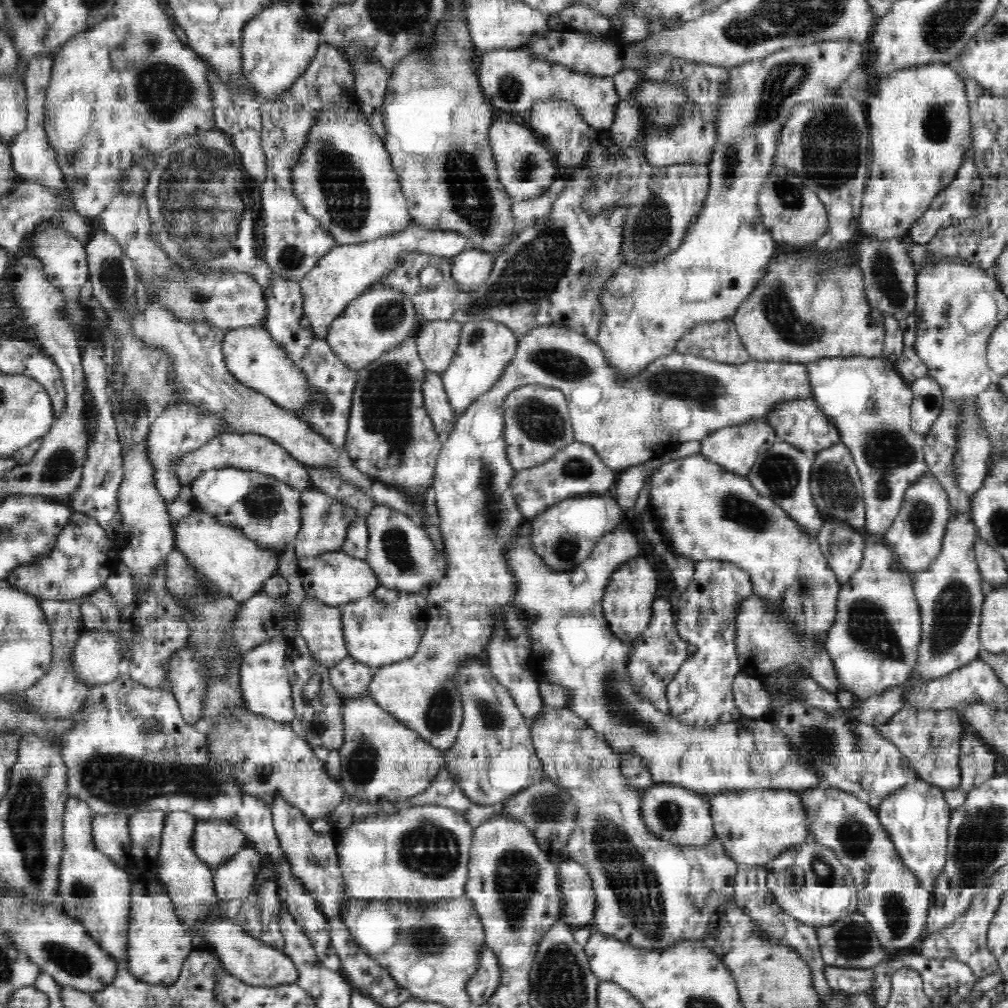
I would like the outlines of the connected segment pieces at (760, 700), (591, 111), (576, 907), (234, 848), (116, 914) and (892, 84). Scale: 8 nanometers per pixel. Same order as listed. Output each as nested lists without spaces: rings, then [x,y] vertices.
[[[739,671],[733,680],[733,700],[743,717],[760,719],[770,710],[770,696],[760,677]]]
[[[522,45],[514,49],[488,49],[488,54],[480,58],[477,75],[480,89],[493,107],[504,108],[514,116],[527,119],[536,102],[551,98],[565,99],[577,105],[581,116],[599,133],[607,133],[611,128],[621,101],[612,77],[595,77],[572,71],[567,66],[548,61],[544,55],[532,53]]]
[[[568,857],[558,866],[558,880],[565,923],[573,927],[590,926],[597,899],[588,869],[574,857]]]
[[[219,818],[198,820],[194,827],[194,842],[196,855],[212,869],[249,846],[242,830],[232,822]]]
[[[72,797],[66,802],[58,892],[64,900],[64,904],[61,904],[64,912],[85,925],[88,934],[110,955],[116,957],[119,968],[126,968],[125,953],[132,896],[130,876],[128,869],[122,868],[105,853],[97,851],[93,842],[95,816],[89,805],[82,800]]]
[[[932,63],[894,71],[876,82],[877,88],[864,107],[870,131],[869,179],[863,196],[859,232],[863,238],[903,238],[932,204],[938,192],[949,185],[962,166],[971,144],[969,99],[964,79],[953,64]]]

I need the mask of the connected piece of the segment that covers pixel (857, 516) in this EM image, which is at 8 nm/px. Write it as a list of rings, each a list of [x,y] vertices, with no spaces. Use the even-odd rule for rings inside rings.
[[[834,443],[832,447],[813,455],[811,489],[813,500],[824,521],[836,520],[854,528],[864,527],[866,513],[861,476],[844,443]]]

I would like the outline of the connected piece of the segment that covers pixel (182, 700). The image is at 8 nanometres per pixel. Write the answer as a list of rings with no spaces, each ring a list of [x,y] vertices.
[[[190,647],[182,648],[170,658],[166,668],[169,691],[175,696],[180,712],[187,723],[198,727],[202,716],[202,694],[205,680],[199,674],[198,663],[190,652]]]

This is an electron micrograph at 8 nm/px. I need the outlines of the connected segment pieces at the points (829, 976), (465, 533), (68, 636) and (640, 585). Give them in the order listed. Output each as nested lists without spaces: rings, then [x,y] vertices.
[[[826,965],[824,976],[835,992],[848,995],[870,993],[873,985],[873,968],[851,969]]]
[[[560,326],[538,327],[536,330],[530,331],[528,334],[524,335],[523,338],[518,341],[517,352],[514,359],[508,364],[505,372],[500,375],[500,378],[493,384],[492,388],[490,388],[488,392],[480,394],[480,396],[475,399],[474,404],[470,404],[470,406],[458,416],[456,426],[454,426],[453,432],[446,437],[445,443],[441,448],[441,454],[438,455],[437,463],[435,464],[432,490],[436,508],[438,508],[438,512],[440,512],[440,530],[443,536],[448,570],[446,570],[445,578],[440,582],[436,582],[436,584],[425,593],[427,603],[429,604],[430,615],[426,632],[421,638],[418,650],[416,650],[411,657],[379,667],[369,684],[368,695],[373,697],[382,708],[386,709],[386,712],[395,716],[410,730],[418,732],[420,737],[422,737],[422,740],[425,740],[430,746],[441,749],[444,752],[454,744],[463,721],[463,701],[461,700],[460,685],[458,685],[456,681],[458,672],[462,670],[464,662],[468,662],[468,660],[485,661],[486,650],[488,650],[488,646],[490,646],[492,634],[498,630],[498,624],[502,622],[502,616],[507,615],[510,618],[510,606],[513,606],[514,602],[516,602],[517,588],[515,587],[515,584],[517,583],[517,576],[515,576],[515,570],[511,570],[510,568],[508,552],[516,546],[516,540],[518,540],[518,528],[522,528],[522,526],[528,524],[529,521],[522,515],[520,507],[518,507],[518,504],[516,503],[514,492],[512,491],[512,480],[514,480],[517,470],[509,463],[508,452],[506,450],[505,421],[503,420],[501,411],[504,400],[506,400],[508,394],[524,384],[552,385],[554,388],[561,389],[568,401],[569,415],[574,430],[575,441],[590,445],[604,461],[604,464],[609,465],[610,468],[619,472],[646,461],[660,459],[666,454],[667,450],[684,442],[690,440],[698,440],[700,442],[705,440],[711,433],[714,433],[720,428],[746,423],[757,417],[764,417],[770,411],[774,410],[774,408],[780,406],[780,404],[785,404],[796,399],[811,398],[810,377],[808,377],[807,369],[802,363],[790,363],[789,361],[756,361],[755,359],[751,359],[743,364],[724,364],[721,361],[712,361],[705,357],[691,356],[689,353],[672,352],[671,354],[668,354],[668,356],[662,356],[651,363],[649,367],[636,378],[636,380],[624,383],[621,382],[621,378],[608,367],[608,363],[604,361],[603,351],[602,348],[598,346],[598,343],[591,342],[590,339],[584,339],[582,335],[572,331],[570,328]]]
[[[45,600],[42,601],[42,607],[52,633],[52,664],[48,672],[23,693],[23,699],[38,715],[63,720],[64,717],[79,712],[90,690],[87,684],[78,682],[73,675],[73,648],[83,625],[81,608],[77,600]]]
[[[638,554],[638,558],[630,559],[617,570],[604,590],[601,606],[605,613],[608,627],[613,635],[622,642],[634,643],[646,628],[652,616],[652,598],[656,598],[656,570],[644,556]]]

